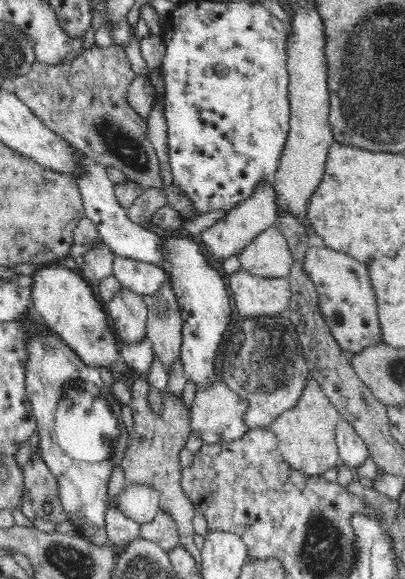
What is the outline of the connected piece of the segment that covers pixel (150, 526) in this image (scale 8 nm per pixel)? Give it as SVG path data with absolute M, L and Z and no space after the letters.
M159 508L153 520L140 524L140 534L161 545L167 552L180 540L178 523L173 514Z

